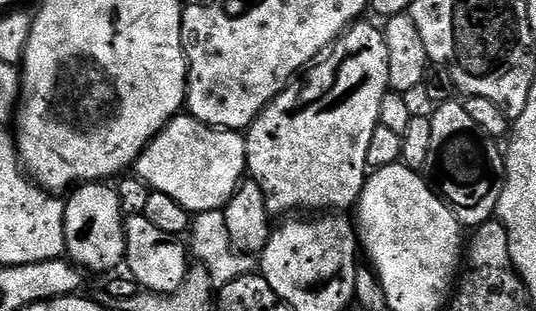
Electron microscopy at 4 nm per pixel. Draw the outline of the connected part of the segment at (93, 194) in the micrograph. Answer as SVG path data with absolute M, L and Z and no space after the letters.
M105 182L83 183L69 198L64 213L65 254L87 272L121 268L126 258L126 225L117 190Z

